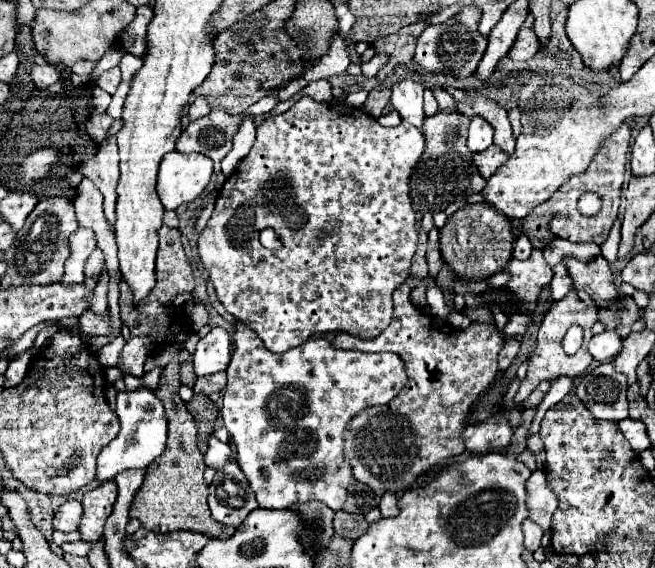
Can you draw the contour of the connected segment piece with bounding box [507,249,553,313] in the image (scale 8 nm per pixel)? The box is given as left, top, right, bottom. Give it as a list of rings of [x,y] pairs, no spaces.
[[[533,249],[527,261],[511,259],[507,271],[511,273],[511,281],[507,289],[515,293],[515,301],[521,313],[531,313],[537,303],[537,295],[543,285],[547,285],[553,277],[551,267],[545,263],[541,249]]]

